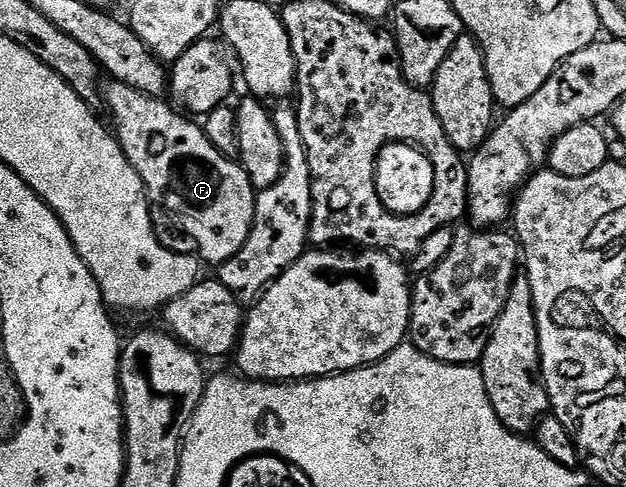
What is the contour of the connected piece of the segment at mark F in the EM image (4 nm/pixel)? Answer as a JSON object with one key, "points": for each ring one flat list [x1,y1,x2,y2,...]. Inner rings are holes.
{"points":[[108,82,103,85,102,100,108,103,111,127,120,141,120,149,138,178,142,178,149,201,153,205,161,204,184,227,185,234,196,243,195,255,205,265,219,266,234,258,234,254,246,246,246,238,250,238,256,205,257,191,243,166,220,153,208,140,203,127,173,107,167,99,147,96,119,82]]}

